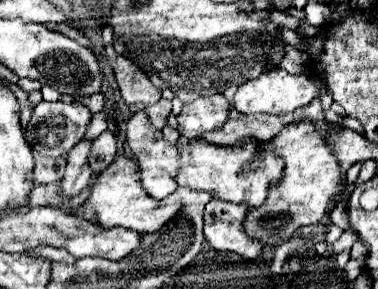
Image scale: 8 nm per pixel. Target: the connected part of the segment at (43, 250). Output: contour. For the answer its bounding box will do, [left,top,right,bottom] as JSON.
[25,245,76,264]

